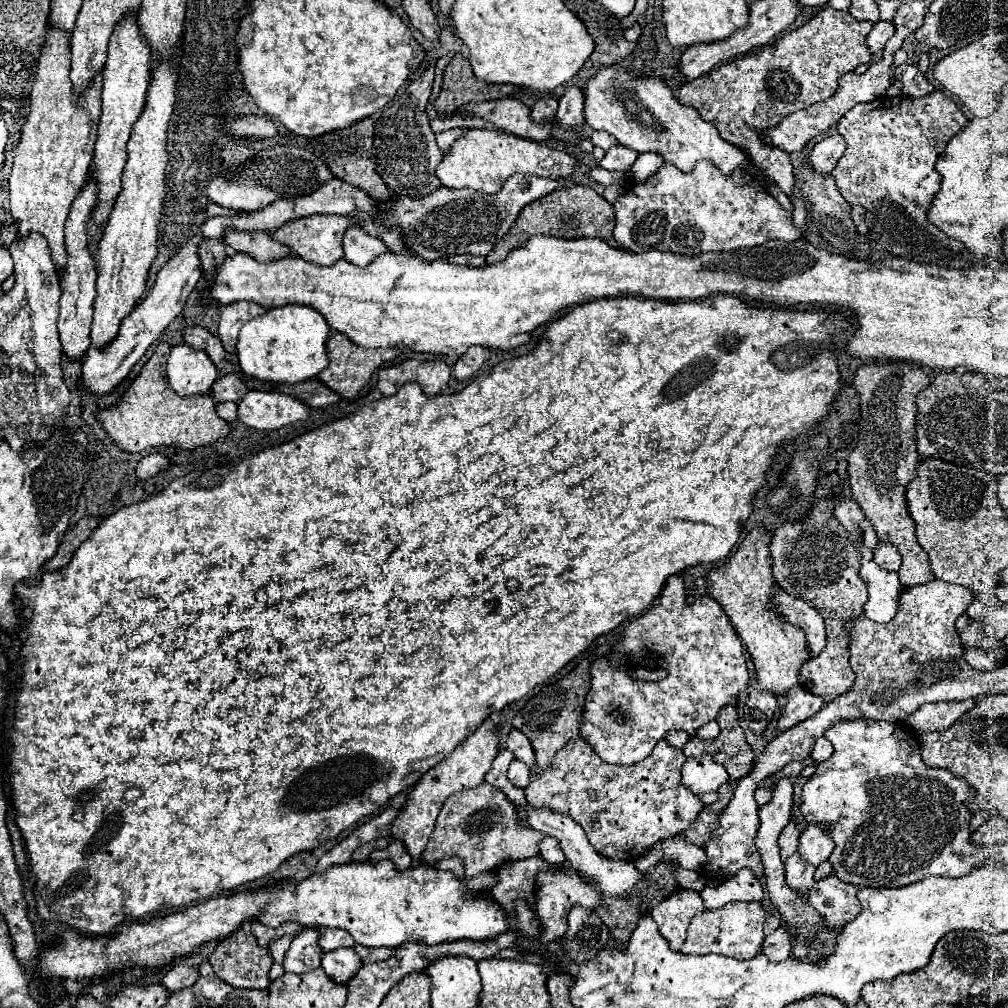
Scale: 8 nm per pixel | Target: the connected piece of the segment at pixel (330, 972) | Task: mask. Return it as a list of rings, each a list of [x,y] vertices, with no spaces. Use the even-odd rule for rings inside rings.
[[[339,948],[333,952],[325,952],[321,956],[321,968],[323,972],[339,984],[347,984],[353,974],[361,968],[361,958],[353,952],[353,948]]]

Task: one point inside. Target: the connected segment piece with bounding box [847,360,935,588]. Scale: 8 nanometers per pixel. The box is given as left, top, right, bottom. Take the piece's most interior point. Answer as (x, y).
(884, 460)

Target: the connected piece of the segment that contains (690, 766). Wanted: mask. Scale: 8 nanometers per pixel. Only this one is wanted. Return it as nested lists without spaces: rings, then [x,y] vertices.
[[[709,754],[687,758],[681,774],[683,774],[683,784],[695,794],[715,792],[721,784],[729,780],[725,768],[717,764]]]

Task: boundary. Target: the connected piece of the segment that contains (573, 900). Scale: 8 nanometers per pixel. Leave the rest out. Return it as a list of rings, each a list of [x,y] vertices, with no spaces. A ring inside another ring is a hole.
[[[565,862],[563,868],[559,868],[559,870],[539,872],[535,876],[535,912],[543,926],[541,942],[553,942],[567,932],[567,914],[573,904],[583,904],[587,908],[595,908],[601,904],[601,898],[595,888],[591,888],[589,884],[583,884],[583,880],[579,880],[579,876],[575,876],[575,870],[571,868],[569,862]]]

